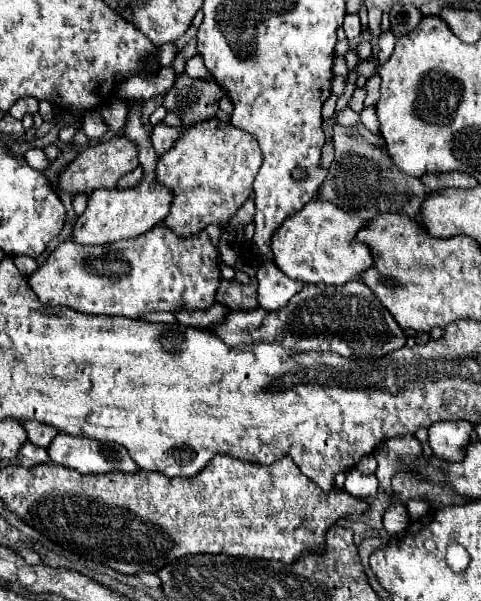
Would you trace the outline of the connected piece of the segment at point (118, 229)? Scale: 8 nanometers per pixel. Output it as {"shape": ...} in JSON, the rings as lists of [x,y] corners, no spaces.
{"shape":[[[131,102],[125,136],[131,138],[133,142],[137,142],[139,162],[141,162],[141,168],[143,168],[143,178],[137,186],[133,186],[129,190],[121,190],[121,188],[99,188],[99,190],[95,190],[89,196],[87,210],[79,216],[75,228],[73,228],[73,240],[77,244],[95,246],[95,244],[111,244],[111,242],[117,242],[117,240],[141,236],[143,232],[147,232],[155,224],[163,222],[167,212],[169,212],[173,194],[169,192],[167,186],[157,184],[157,180],[155,180],[157,152],[155,152],[153,144],[149,142],[149,136],[147,136],[143,124],[141,124],[141,102]]]}

